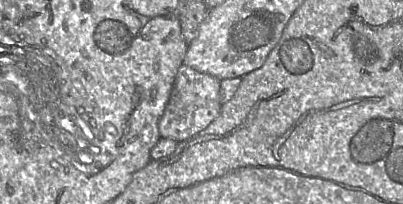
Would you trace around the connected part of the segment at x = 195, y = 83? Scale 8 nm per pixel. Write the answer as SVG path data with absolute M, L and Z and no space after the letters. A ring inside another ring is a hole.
M182 64L164 113L159 120L159 134L162 138L172 138L178 143L186 141L206 129L217 118L221 107L220 80Z

